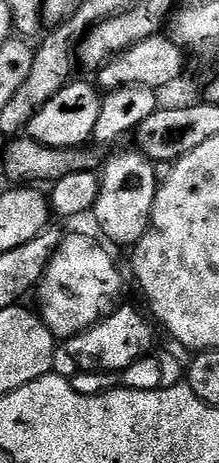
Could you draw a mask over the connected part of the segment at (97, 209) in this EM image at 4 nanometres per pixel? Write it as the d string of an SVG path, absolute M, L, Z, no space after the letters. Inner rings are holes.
M137 150L118 152L107 159L100 169L102 185L92 209L98 228L114 244L133 246L144 238L150 228L150 215L160 183L159 169Z

